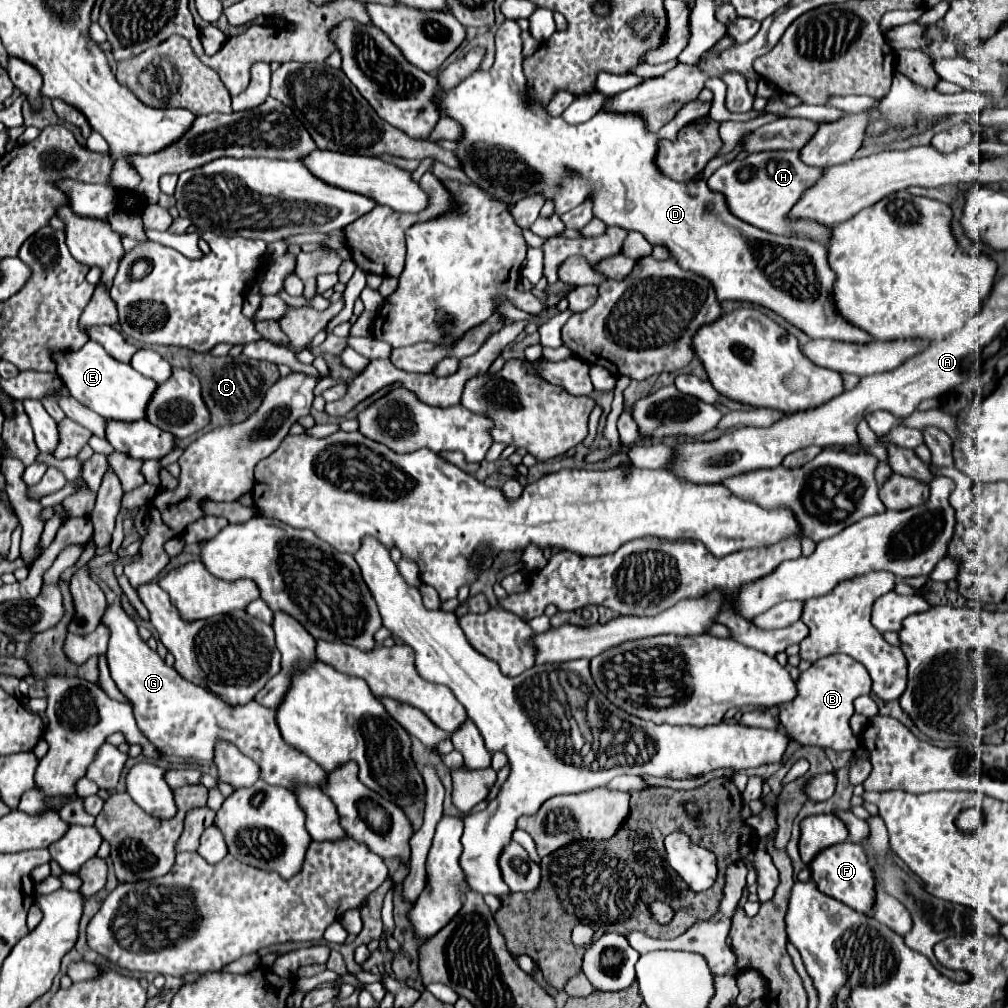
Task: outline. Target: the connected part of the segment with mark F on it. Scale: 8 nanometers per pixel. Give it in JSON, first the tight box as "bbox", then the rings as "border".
{"bbox":[809,840,873,914],"border":[[[845,840],[841,844],[829,846],[813,858],[809,868],[811,868],[811,878],[815,880],[817,888],[823,894],[847,904],[857,912],[869,914],[869,906],[873,906],[873,870],[869,866],[869,860],[861,844],[853,844]]]}

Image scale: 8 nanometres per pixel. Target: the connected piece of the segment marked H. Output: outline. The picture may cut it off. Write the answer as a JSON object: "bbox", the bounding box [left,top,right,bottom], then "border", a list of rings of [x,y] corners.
{"bbox":[707,152,823,234],"border":[[[757,152],[749,154],[743,160],[733,160],[723,164],[715,174],[707,180],[709,190],[721,192],[727,200],[727,206],[733,216],[741,218],[743,222],[771,232],[771,234],[789,234],[793,226],[785,222],[785,212],[793,208],[793,202],[809,188],[817,178],[821,178],[823,170],[813,166],[805,166],[799,158],[799,152]]]}

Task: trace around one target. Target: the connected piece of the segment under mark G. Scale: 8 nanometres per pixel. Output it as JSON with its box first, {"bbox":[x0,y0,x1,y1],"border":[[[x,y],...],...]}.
{"bbox":[101,604,327,790],"border":[[[107,604],[101,624],[109,628],[111,636],[109,650],[105,654],[111,678],[129,700],[133,714],[137,714],[137,726],[159,752],[211,762],[215,742],[227,740],[259,764],[261,780],[269,784],[293,790],[297,784],[321,786],[325,782],[327,772],[321,770],[321,766],[317,766],[317,762],[307,754],[293,750],[293,746],[281,738],[275,722],[275,710],[265,708],[255,700],[237,708],[225,706],[217,696],[181,678],[175,668],[167,666],[165,660],[141,640],[137,624],[125,614],[121,604]]]}

